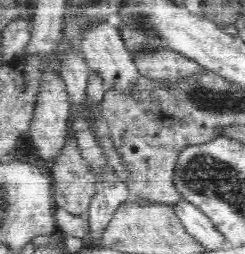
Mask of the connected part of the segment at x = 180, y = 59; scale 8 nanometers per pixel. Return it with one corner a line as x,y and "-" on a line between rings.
168,48
143,49
134,53
137,70
147,77
160,81
176,81
179,77
191,76
205,71
193,59

